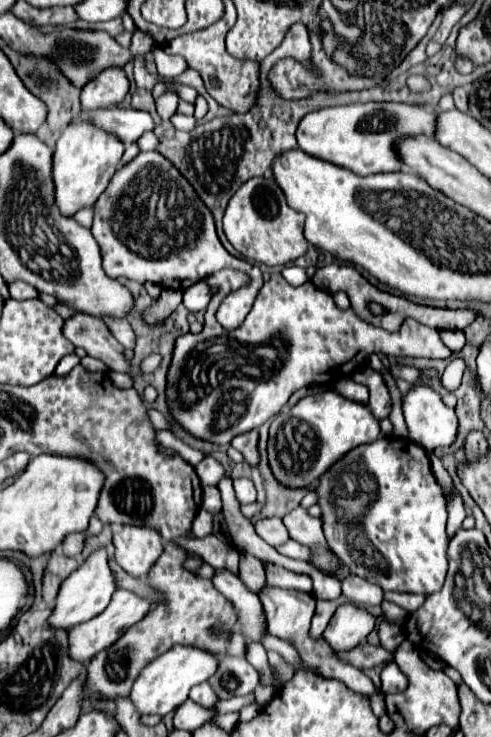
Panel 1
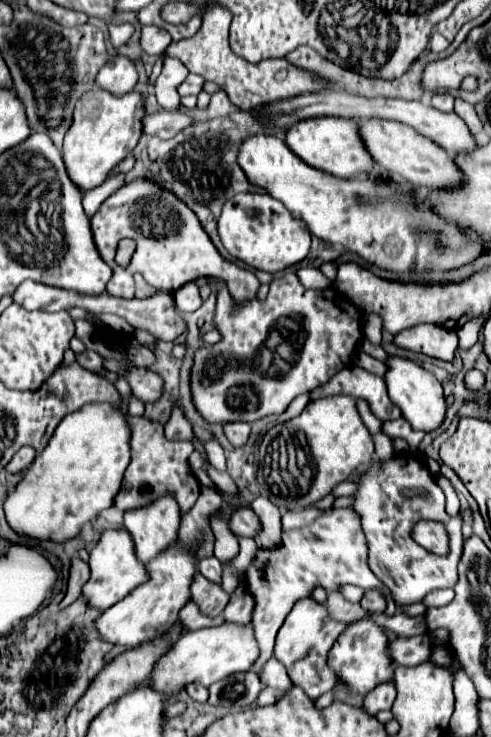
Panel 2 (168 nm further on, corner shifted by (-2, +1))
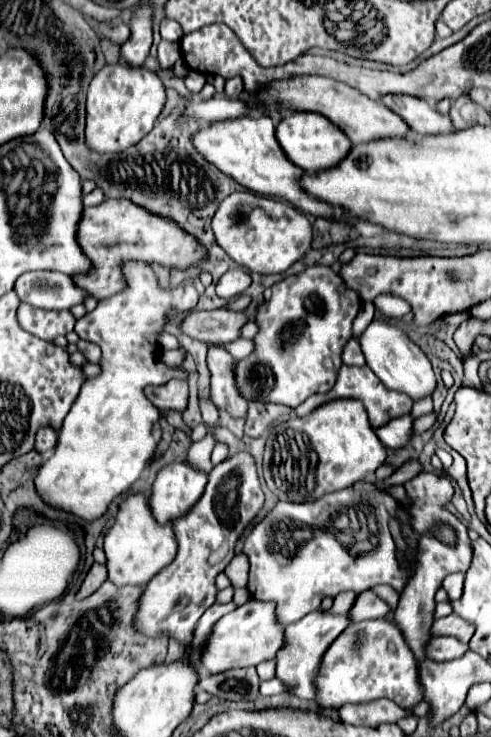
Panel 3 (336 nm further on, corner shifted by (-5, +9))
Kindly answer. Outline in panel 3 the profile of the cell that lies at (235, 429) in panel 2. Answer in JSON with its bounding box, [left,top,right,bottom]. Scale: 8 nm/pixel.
[207,345,247,417]

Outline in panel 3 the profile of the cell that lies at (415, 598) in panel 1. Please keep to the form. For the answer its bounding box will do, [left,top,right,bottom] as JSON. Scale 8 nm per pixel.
[443,573,465,601]

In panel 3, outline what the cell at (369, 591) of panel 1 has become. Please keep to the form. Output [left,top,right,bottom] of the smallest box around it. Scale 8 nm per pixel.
[349,591,389,623]

